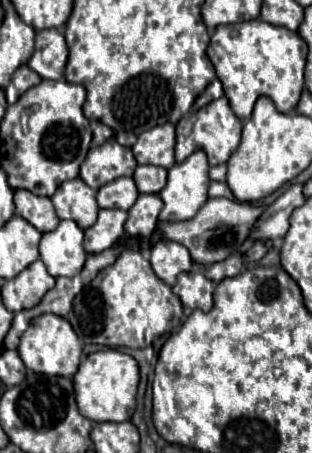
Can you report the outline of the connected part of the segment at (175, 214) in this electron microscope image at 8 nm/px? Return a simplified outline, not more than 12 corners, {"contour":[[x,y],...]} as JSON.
{"contour":[[202,150],[176,162],[160,192],[160,220],[182,222],[208,200]]}

